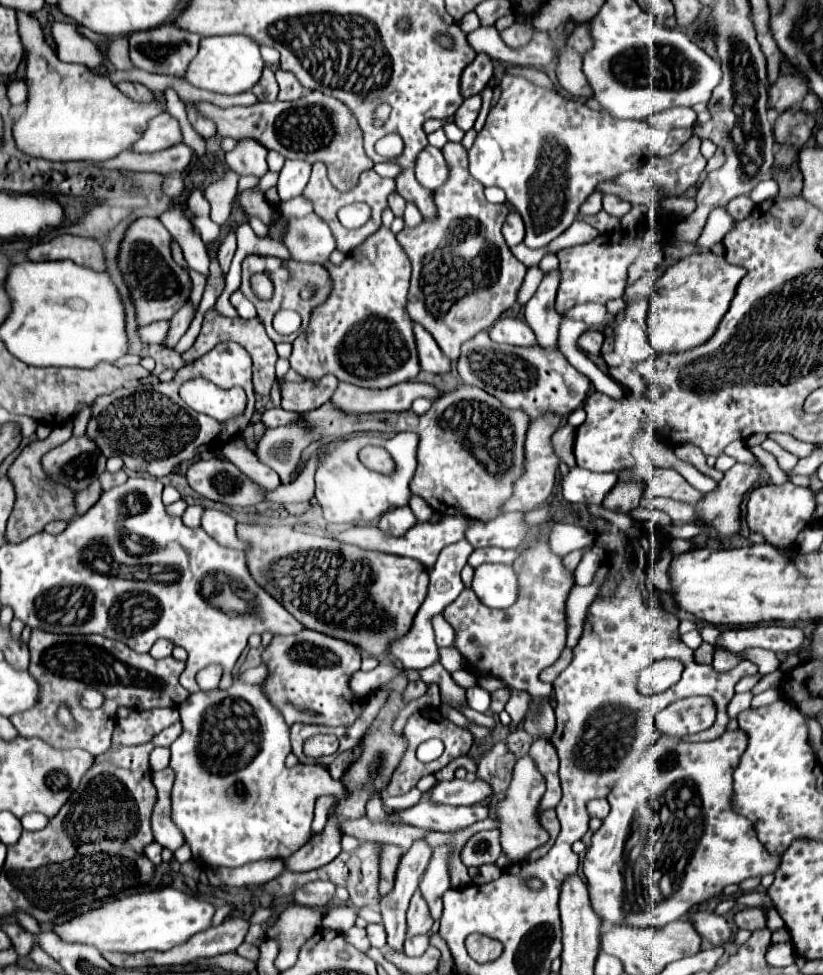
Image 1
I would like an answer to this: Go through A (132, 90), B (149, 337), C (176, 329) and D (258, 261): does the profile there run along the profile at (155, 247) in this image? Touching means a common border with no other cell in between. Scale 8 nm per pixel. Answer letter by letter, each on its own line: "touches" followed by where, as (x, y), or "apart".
A: apart
B: touches (154, 322)
C: touches (178, 310)
D: apart

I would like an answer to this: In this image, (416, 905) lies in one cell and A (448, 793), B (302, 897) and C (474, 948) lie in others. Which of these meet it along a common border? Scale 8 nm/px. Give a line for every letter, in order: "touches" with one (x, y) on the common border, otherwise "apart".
A: apart
B: apart
C: apart

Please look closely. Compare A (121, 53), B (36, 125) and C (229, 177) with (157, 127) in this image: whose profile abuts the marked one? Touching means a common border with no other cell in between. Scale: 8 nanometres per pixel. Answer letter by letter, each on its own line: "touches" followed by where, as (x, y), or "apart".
A: apart
B: touches (145, 130)
C: apart

